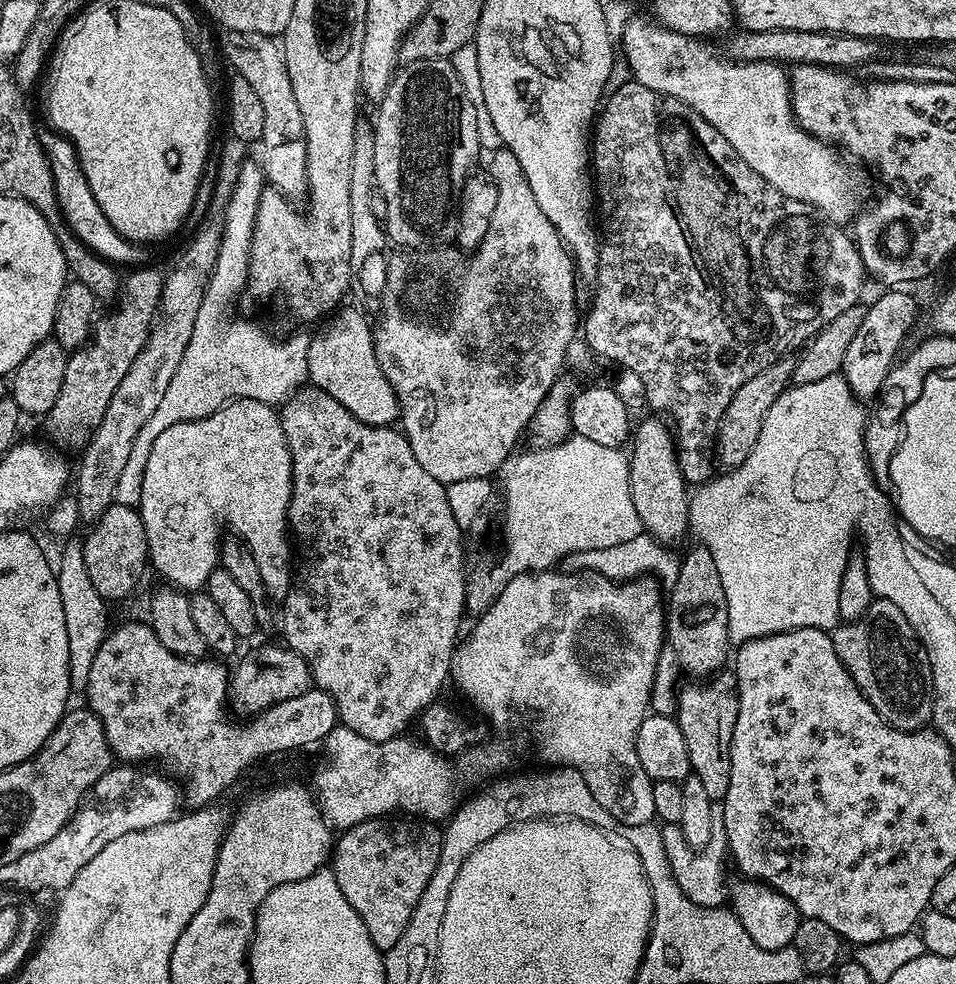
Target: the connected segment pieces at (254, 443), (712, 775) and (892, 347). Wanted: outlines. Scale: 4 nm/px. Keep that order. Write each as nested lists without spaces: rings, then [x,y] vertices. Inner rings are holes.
[[[233,400],[201,420],[185,420],[170,426],[170,430],[162,430],[158,438],[154,438],[154,446],[150,446],[150,458],[146,458],[146,470],[142,474],[140,487],[140,502],[138,511],[148,539],[148,554],[151,563],[170,580],[175,587],[181,590],[200,590],[207,585],[208,575],[218,562],[218,540],[215,540],[216,515],[224,512],[224,516],[236,527],[236,532],[241,541],[247,544],[252,551],[254,562],[258,562],[258,574],[264,583],[265,593],[272,596],[276,602],[282,602],[288,596],[288,589],[294,583],[294,568],[290,563],[290,532],[288,527],[288,499],[292,491],[292,456],[288,453],[288,444],[280,430],[280,417],[271,404],[263,404],[257,400]]]
[[[731,679],[720,680],[713,688],[688,688],[680,696],[678,723],[682,738],[686,738],[690,772],[700,779],[706,794],[714,802],[723,801],[726,790],[730,790],[730,750],[737,718],[738,702]]]
[[[885,290],[878,302],[867,305],[867,310],[866,318],[862,318],[862,326],[858,326],[858,334],[854,334],[854,342],[850,342],[844,352],[842,369],[849,393],[860,402],[871,401],[879,393],[886,374],[897,363],[901,355],[900,343],[907,338],[916,318],[916,300],[908,290]]]

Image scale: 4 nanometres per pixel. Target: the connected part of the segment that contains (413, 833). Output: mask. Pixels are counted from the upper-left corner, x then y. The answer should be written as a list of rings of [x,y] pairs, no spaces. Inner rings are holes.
[[[374,816],[339,833],[330,860],[330,870],[335,874],[342,894],[346,894],[346,902],[350,902],[350,906],[354,906],[362,918],[376,948],[387,950],[394,946],[394,942],[398,942],[398,938],[402,938],[402,930],[406,930],[406,922],[410,922],[410,914],[414,914],[414,906],[418,906],[418,898],[422,898],[422,890],[426,890],[430,874],[434,874],[434,866],[438,866],[443,837],[443,831],[435,823],[423,818],[382,816]]]

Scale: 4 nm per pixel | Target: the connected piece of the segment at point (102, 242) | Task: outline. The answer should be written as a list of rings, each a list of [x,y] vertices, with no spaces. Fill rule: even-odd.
[[[55,130],[41,131],[39,133],[40,144],[44,147],[44,157],[48,160],[48,166],[52,171],[52,182],[56,192],[56,205],[60,208],[63,223],[79,238],[80,243],[107,260],[113,266],[121,266],[131,258],[137,247],[127,240],[123,240],[118,232],[110,226],[106,214],[102,214],[102,206],[94,198],[90,186],[86,182],[86,174],[82,170],[80,160],[76,156],[76,148],[66,136],[61,136]]]

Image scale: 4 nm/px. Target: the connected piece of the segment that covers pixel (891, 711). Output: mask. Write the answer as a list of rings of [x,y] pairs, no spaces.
[[[873,599],[856,620],[837,623],[830,635],[834,650],[886,723],[907,732],[923,729],[932,714],[932,667],[916,631],[894,602]]]

